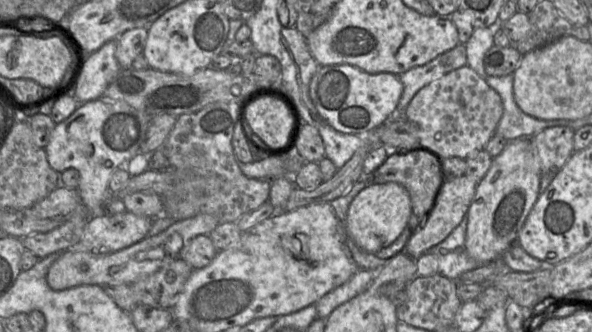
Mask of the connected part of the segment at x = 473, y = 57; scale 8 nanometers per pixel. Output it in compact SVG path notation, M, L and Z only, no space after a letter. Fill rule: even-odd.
M500 21L487 28L475 28L470 39L465 43L467 66L480 77L486 76L484 72L484 56L494 45L494 34L500 29Z

